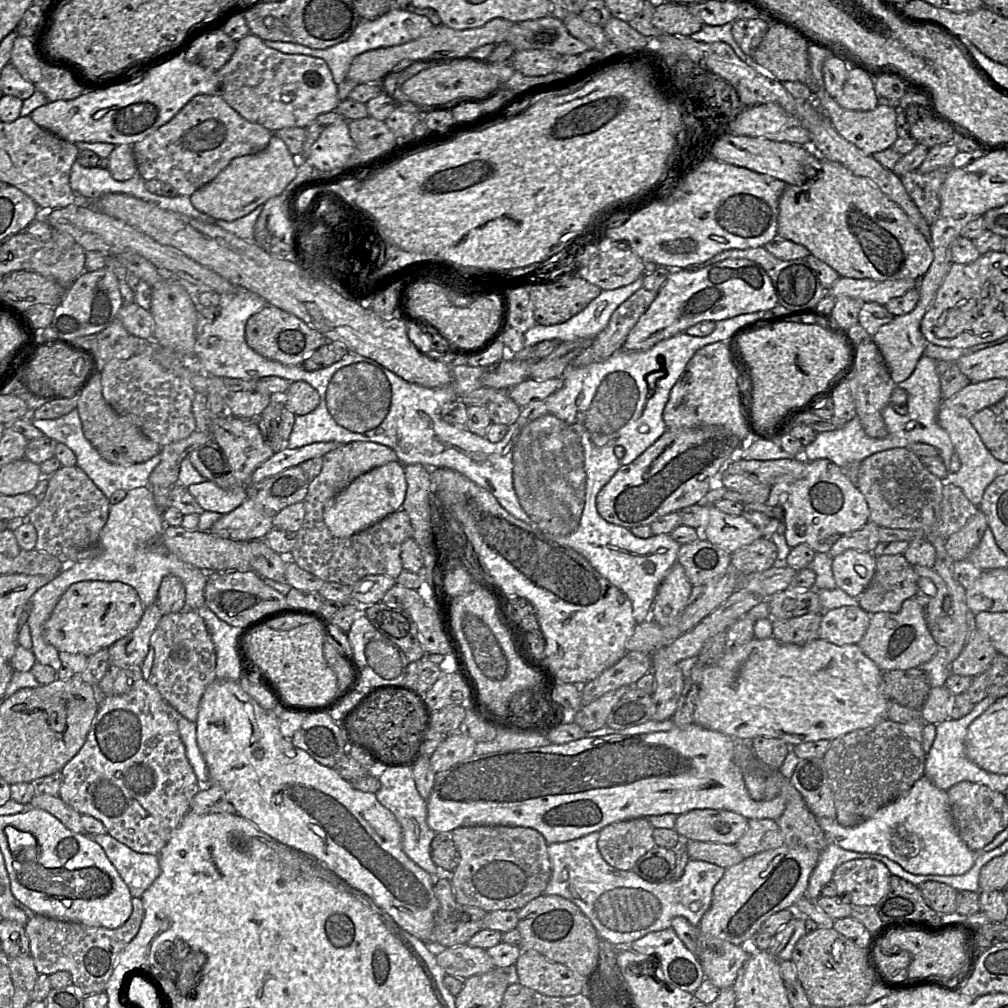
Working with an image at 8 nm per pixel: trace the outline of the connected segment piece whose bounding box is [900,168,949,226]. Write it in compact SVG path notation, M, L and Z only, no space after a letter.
M940 168L929 173L920 173L917 169L900 176L900 180L913 200L917 208L919 209L922 216L925 218L926 222L930 226L937 218L940 209L940 198L939 191L941 185L946 179L949 168Z

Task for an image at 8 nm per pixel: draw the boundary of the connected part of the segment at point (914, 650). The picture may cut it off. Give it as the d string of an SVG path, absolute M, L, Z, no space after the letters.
M916 597L906 599L898 612L871 614L868 629L857 645L882 671L920 667L940 649Z

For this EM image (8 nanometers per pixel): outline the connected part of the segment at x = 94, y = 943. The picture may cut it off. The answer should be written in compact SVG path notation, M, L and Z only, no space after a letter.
M132 897L132 913L129 919L116 929L88 926L39 914L35 914L24 928L37 972L51 975L58 971L67 971L71 974L72 984L87 996L104 992L119 954L138 933L143 917L142 899Z

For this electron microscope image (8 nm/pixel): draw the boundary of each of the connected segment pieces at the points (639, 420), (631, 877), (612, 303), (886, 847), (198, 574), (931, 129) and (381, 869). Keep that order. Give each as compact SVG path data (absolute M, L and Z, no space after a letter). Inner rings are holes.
M243 288L220 296L219 315L212 322L204 322L199 317L194 357L200 369L216 377L241 380L276 376L290 382L304 381L316 389L320 396L320 403L315 410L295 416L287 448L295 449L315 442L374 442L391 448L403 465L421 464L428 468L448 468L463 474L491 492L500 505L515 518L538 529L554 542L568 546L584 556L597 572L630 599L637 624L650 619L658 588L677 562L681 545L670 534L653 534L650 538L643 539L633 535L629 528L609 523L597 511L597 495L621 466L633 462L667 430L662 417L664 407L673 386L696 351L708 344L728 340L741 325L765 315L763 312L755 312L720 320L715 322L715 329L708 336L696 337L679 333L658 342L649 350L632 352L621 349L604 362L585 367L573 367L570 362L561 377L563 387L550 396L531 401L521 408L518 419L508 426L505 437L497 443L491 443L486 437L465 429L465 424L451 425L441 417L445 404L460 401L460 397L483 387L483 367L455 366L451 368L452 381L437 388L409 383L376 361L356 353L348 353L328 367L307 371L301 366L285 365L267 359L248 346L245 325L253 314L268 305L262 297ZM616 446L623 446L626 450L620 460L614 454Z
M593 832L575 840L548 845L551 877L543 895L559 895L576 904L591 921L600 939L610 942L616 948L628 948L633 941L650 932L671 927L676 916L686 918L694 926L699 925L711 905L713 889L726 869L706 861L690 859L678 880L653 883L642 879L633 870L619 870L610 866L598 850L598 838L599 832Z
M644 273L629 285L614 290L602 290L586 308L564 323L533 326L523 334L524 346L535 346L552 339L567 342L579 338L595 338L607 326L613 312L643 287L643 280Z
M926 776L911 789L887 804L864 822L845 827L833 818L817 818L829 843L859 853L875 853L899 864L913 875L963 875L973 866L977 853L971 851L958 835L947 792L936 787Z
M149 486L130 490L120 503L110 504L109 517L99 538L99 544L103 548L102 553L96 558L78 559L66 565L53 580L33 594L30 599L31 605L25 606L20 628L28 622L33 643L32 652L37 662L51 666L57 672L62 666L59 651L43 638L43 625L51 616L62 595L72 584L83 581L121 582L133 587L143 606L147 608L157 602L163 578L167 575L174 575L181 579L185 587L185 610L197 610L205 606L204 590L207 572L183 562L164 547L161 538L165 527L163 511L156 505Z
M909 104L904 108L904 113L909 134L917 144L930 149L953 139L959 139L946 123L932 119L923 106Z
M216 679L206 688L199 704L196 738L209 772L209 785L217 785L224 791L225 799L235 807L237 814L250 820L260 831L278 842L315 857L347 886L363 894L386 912L400 931L405 931L425 943L430 943L435 915L439 908L439 902L434 893L435 878L405 854L402 848L402 828L396 817L380 804L375 794L353 788L352 784L343 779L336 770L318 763L307 752L294 746L291 739L285 738L281 734L277 712L262 708L241 688L239 681Z

